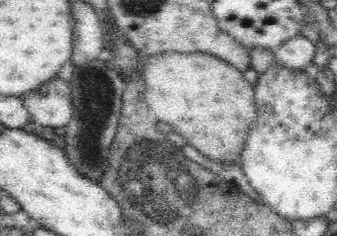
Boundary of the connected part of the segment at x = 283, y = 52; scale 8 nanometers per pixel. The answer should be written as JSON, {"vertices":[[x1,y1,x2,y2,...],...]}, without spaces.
{"vertices":[[298,36,283,42,273,53,276,64,286,68,290,73,300,71,311,73,310,65,314,56,315,45,308,38]]}

